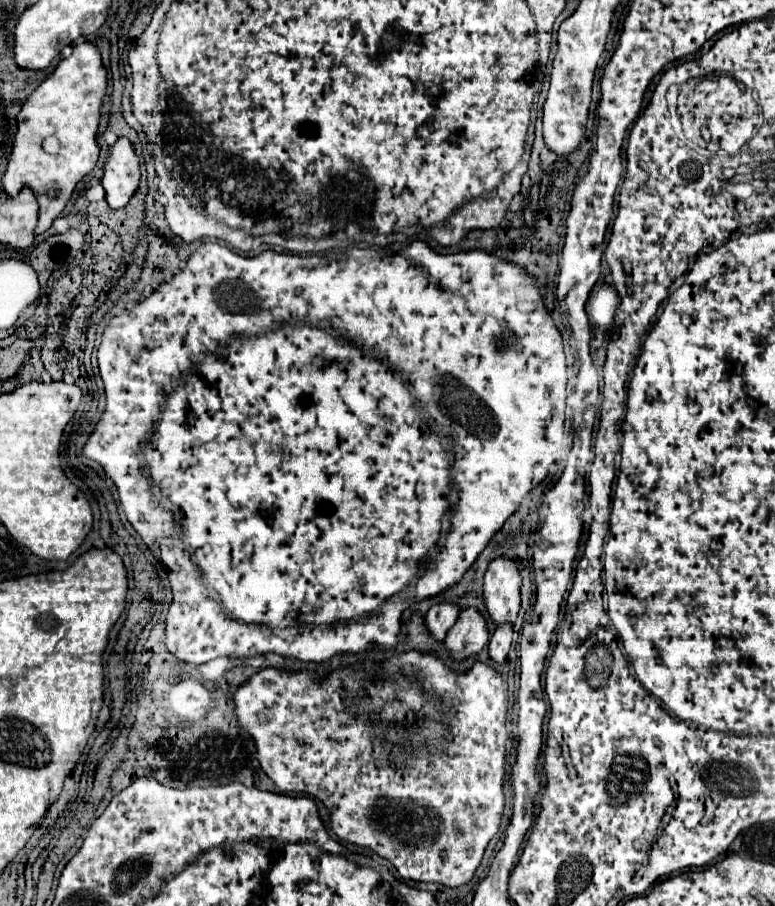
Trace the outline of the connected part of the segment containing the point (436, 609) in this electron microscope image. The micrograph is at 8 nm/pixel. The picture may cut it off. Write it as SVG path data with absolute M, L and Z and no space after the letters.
M440 604L440 606L432 606L426 614L426 628L430 632L430 636L436 642L444 642L446 632L456 624L456 616L460 614L460 610L452 604Z

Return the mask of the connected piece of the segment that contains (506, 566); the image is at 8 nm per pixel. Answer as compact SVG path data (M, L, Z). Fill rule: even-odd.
M508 558L490 562L484 574L484 606L496 626L514 622L520 610L520 572Z

